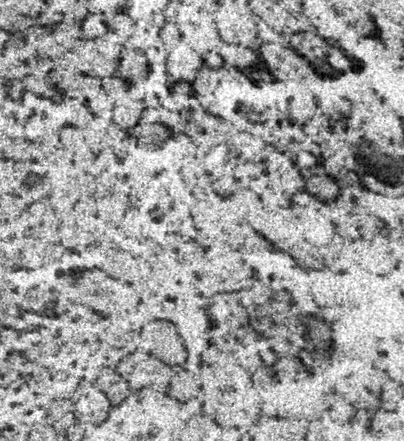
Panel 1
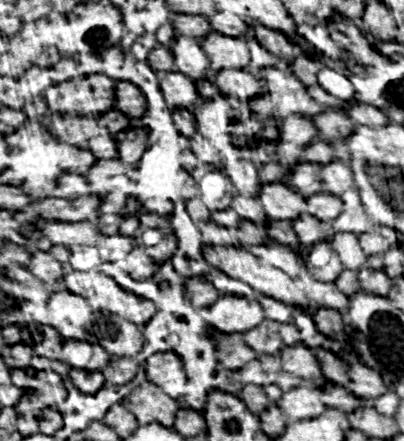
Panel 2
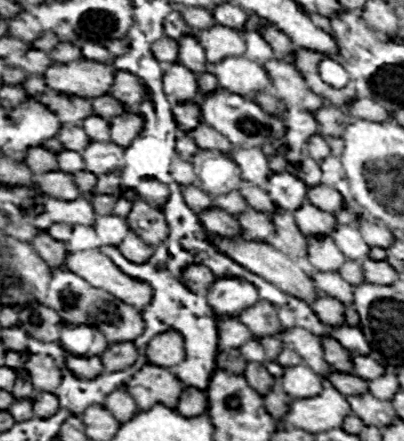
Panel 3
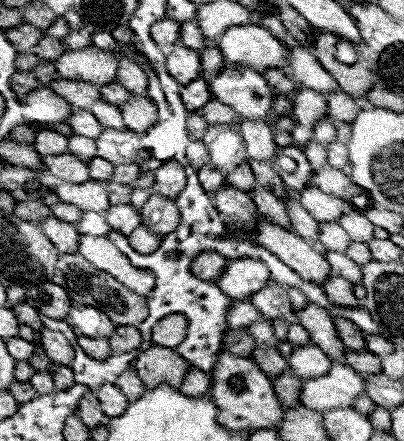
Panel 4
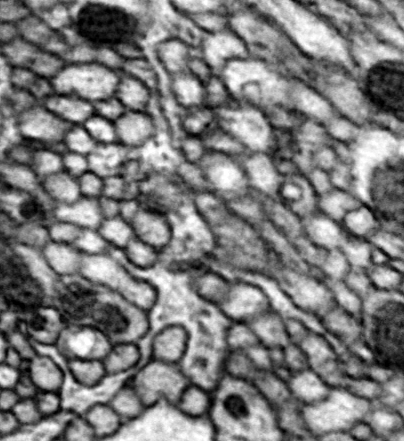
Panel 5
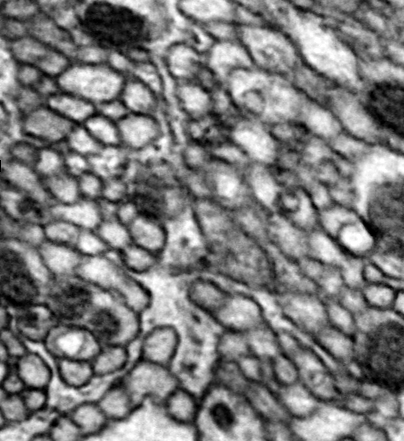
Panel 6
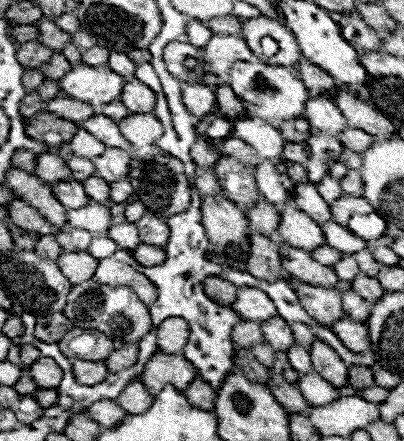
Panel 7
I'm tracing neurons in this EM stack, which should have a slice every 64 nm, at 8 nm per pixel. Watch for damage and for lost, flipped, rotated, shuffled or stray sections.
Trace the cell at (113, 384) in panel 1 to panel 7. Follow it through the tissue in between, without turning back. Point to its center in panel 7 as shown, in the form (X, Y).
(136, 399)

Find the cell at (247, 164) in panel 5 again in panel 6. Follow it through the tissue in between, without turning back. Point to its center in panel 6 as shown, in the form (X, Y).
(266, 189)

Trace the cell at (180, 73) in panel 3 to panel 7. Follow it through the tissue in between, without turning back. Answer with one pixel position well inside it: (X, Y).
(199, 100)

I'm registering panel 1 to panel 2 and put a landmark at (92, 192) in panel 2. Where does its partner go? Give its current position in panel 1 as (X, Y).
(90, 148)

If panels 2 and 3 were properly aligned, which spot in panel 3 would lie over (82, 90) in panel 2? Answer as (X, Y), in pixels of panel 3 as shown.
(78, 72)

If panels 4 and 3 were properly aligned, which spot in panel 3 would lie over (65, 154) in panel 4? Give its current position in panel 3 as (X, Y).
(58, 172)

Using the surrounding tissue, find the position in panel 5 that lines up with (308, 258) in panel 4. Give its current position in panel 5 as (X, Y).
(303, 283)

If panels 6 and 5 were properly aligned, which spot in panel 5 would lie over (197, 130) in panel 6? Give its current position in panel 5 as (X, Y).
(197, 124)

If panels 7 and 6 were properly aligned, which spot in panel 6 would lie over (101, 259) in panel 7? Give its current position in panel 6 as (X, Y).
(91, 257)

